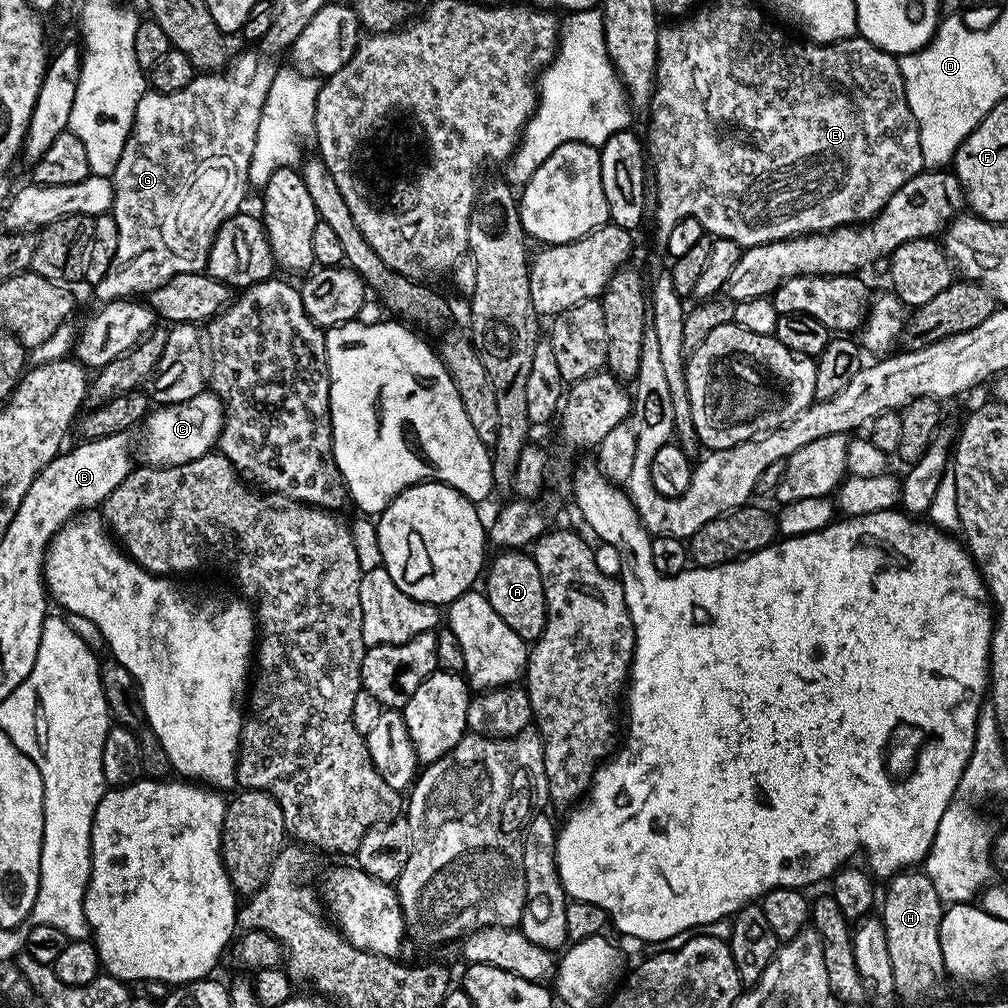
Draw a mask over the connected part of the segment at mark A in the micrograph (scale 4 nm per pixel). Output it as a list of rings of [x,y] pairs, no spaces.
[[[500,550],[495,555],[487,565],[482,591],[488,597],[490,606],[494,606],[494,614],[498,614],[498,618],[502,618],[502,622],[506,622],[506,626],[510,626],[514,634],[521,636],[525,642],[535,642],[548,621],[542,574],[538,574],[538,566],[527,551]]]

